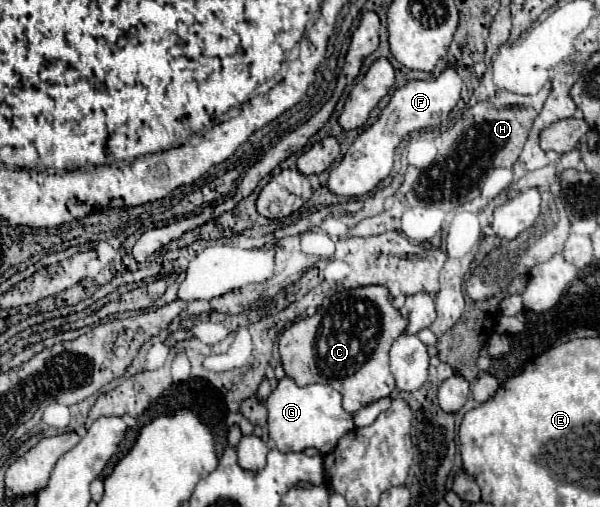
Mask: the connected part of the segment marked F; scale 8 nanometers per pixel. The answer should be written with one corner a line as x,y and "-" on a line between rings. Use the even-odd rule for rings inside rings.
447,67
435,79
409,81
403,87
395,89
395,93
391,95
391,101
381,109
379,119
353,141
353,145
343,155
341,163
337,163
335,169
329,171
329,181
327,181
329,189
343,197
369,193
379,181
383,181
391,173
393,155
395,155
395,147
399,145
399,141
415,129
435,127
441,121
445,121
451,109
459,101
461,87
463,87
463,81
457,69

